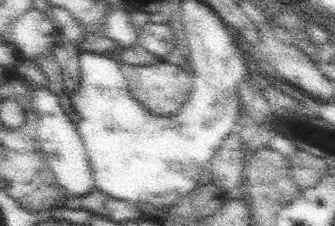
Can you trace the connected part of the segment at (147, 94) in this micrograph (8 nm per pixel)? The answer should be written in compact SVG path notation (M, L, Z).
M114 50L106 56L120 66L120 72L126 78L126 86L128 86L130 94L136 100L140 100L150 114L172 116L172 114L178 114L182 110L182 106L186 104L190 90L192 90L192 78L184 70L180 70L178 66L168 64L168 62L148 64L148 66L128 66L128 64L124 64L124 60L118 54L114 54Z

